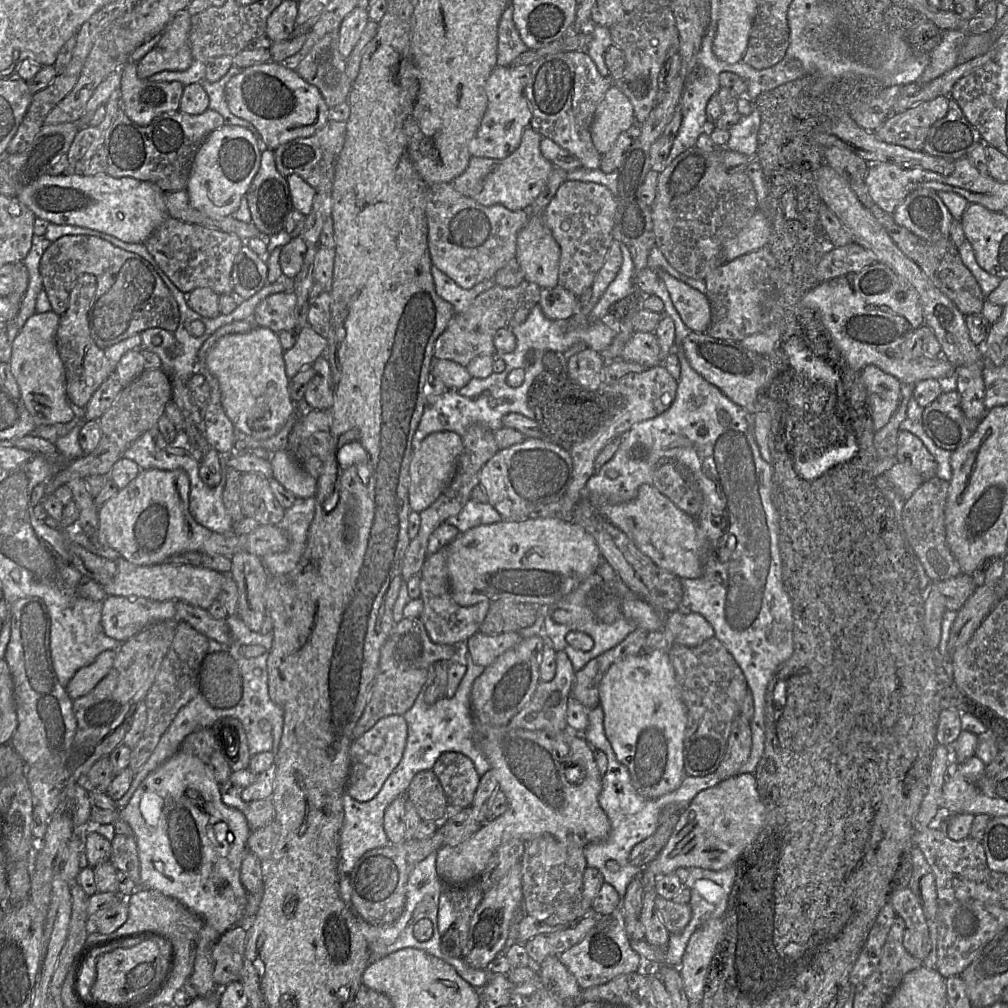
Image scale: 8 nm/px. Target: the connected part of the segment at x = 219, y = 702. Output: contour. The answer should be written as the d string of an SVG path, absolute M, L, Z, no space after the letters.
M222 650L204 657L199 673L200 692L214 708L235 706L242 697L239 666Z

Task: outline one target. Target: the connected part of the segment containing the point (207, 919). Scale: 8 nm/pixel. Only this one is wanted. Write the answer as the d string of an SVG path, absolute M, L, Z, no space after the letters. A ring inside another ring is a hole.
M178 750L142 781L125 807L119 810L93 809L90 818L91 824L113 824L117 819L126 822L137 843L141 887L172 897L202 917L204 924L189 977L198 997L213 996L217 990L213 979L213 946L227 930L242 920L248 903L248 893L241 882L241 865L251 829L240 810L222 801L220 788L221 784L205 763Z

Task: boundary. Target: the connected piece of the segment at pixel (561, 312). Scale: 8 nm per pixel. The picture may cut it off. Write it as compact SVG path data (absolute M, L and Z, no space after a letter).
M557 284L542 288L538 305L543 314L552 320L568 319L575 312L578 299L571 291Z

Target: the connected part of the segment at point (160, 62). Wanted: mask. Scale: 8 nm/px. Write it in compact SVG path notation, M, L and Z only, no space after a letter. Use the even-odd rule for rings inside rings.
M187 9L178 12L162 32L157 45L137 62L137 75L141 79L160 71L184 71L193 61L189 45L191 14Z

